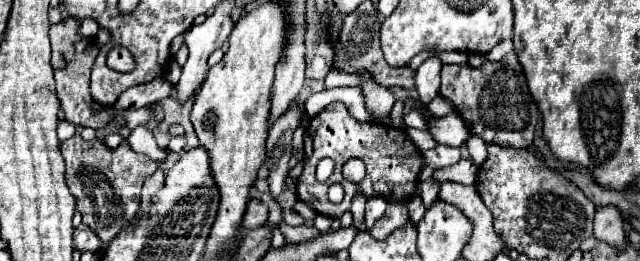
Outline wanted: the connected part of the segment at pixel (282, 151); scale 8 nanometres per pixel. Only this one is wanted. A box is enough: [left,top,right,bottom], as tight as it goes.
[265,105,301,199]

